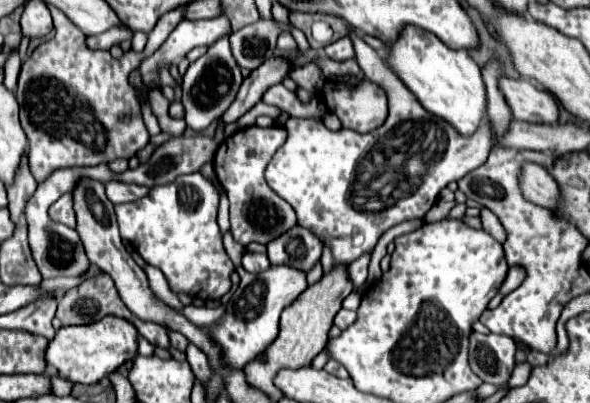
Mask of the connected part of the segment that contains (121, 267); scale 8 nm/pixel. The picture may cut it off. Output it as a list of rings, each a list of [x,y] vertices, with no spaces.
[[[83,177],[83,179],[77,181],[71,195],[73,195],[73,209],[75,209],[75,215],[77,215],[77,233],[83,241],[87,259],[91,261],[91,265],[101,267],[113,279],[113,283],[115,283],[115,287],[121,295],[121,301],[129,307],[129,311],[135,313],[139,319],[153,321],[153,323],[159,323],[159,325],[165,325],[165,327],[173,327],[175,331],[181,331],[191,343],[197,343],[197,347],[201,347],[201,351],[207,353],[211,365],[217,363],[217,359],[215,359],[217,355],[213,355],[213,347],[209,347],[209,339],[205,339],[205,329],[195,327],[183,315],[179,315],[179,311],[161,303],[153,295],[153,291],[149,289],[149,281],[147,281],[145,271],[131,259],[131,255],[123,247],[123,241],[119,237],[119,229],[117,229],[113,203],[107,199],[103,183],[99,183],[97,179]]]

